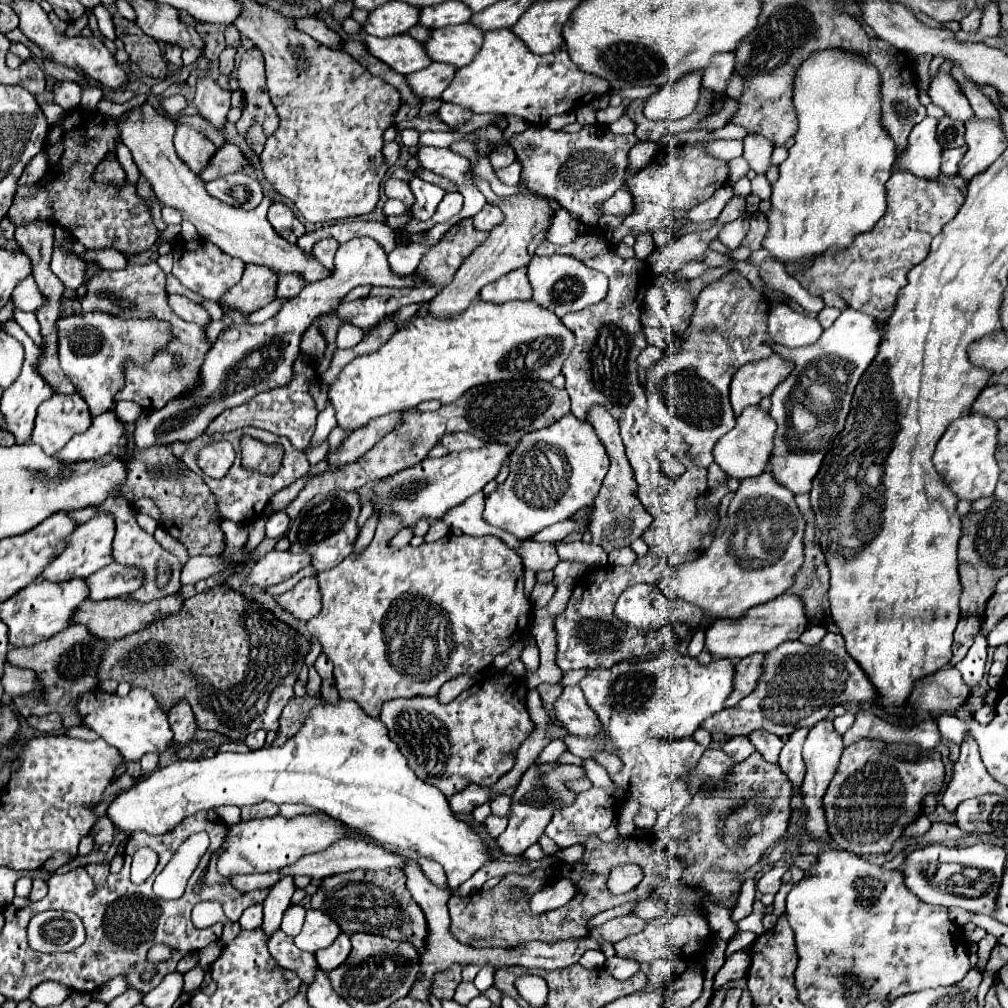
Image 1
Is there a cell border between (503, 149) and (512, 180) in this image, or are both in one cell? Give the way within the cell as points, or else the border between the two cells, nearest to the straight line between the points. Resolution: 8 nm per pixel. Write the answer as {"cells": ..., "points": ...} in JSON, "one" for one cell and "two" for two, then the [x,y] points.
{"cells":"two","points":[[495,173],[497,171],[503,170],[504,168],[507,168],[510,164],[513,164],[517,159]]}

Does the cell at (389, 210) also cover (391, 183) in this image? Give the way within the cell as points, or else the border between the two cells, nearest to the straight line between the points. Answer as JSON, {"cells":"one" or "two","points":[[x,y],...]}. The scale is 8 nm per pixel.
{"cells":"two","points":[[389,199],[401,200],[408,208],[410,208]]}

